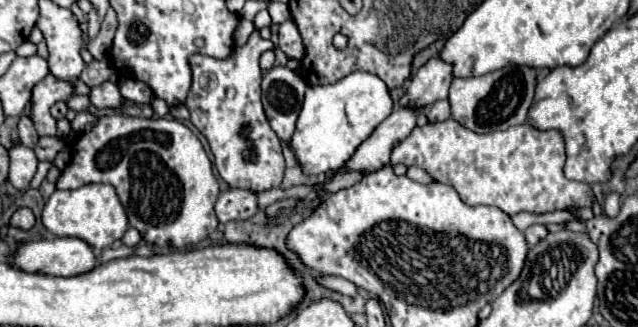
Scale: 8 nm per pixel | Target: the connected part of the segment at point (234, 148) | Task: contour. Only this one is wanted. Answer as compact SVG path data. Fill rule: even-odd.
M255 29L249 43L235 47L227 59L213 59L199 53L191 55L189 65L193 71L193 85L185 101L191 113L191 123L209 141L221 179L229 187L249 189L255 193L279 187L285 171L281 141L269 127L261 107L259 57L267 49L273 49L273 43L261 39L259 31Z

